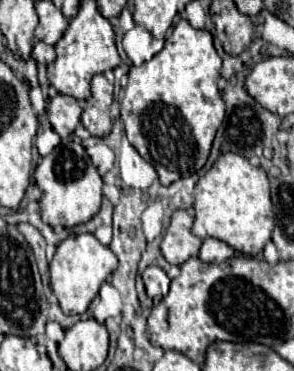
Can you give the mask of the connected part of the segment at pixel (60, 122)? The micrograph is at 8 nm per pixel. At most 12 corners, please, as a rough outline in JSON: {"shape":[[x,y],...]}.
{"shape":[[75,97],[47,103],[51,127],[61,137],[75,131],[81,107]]}

